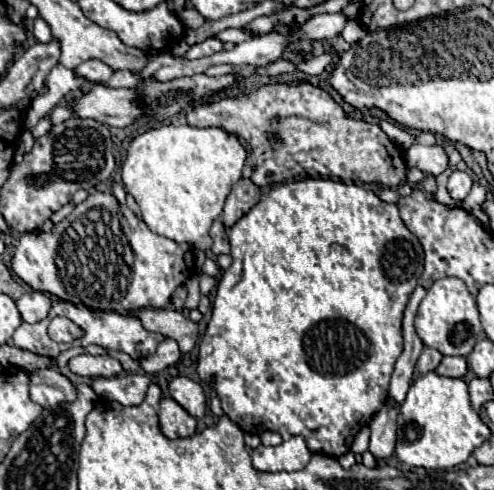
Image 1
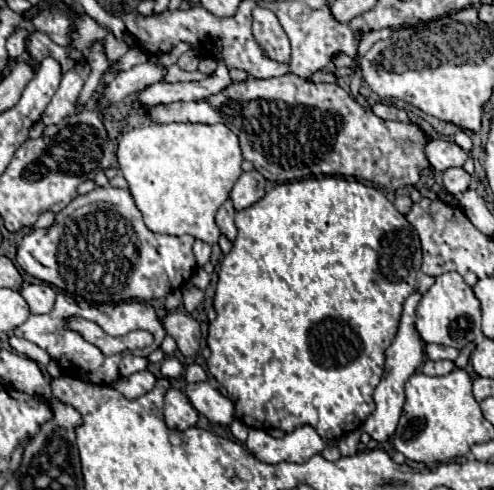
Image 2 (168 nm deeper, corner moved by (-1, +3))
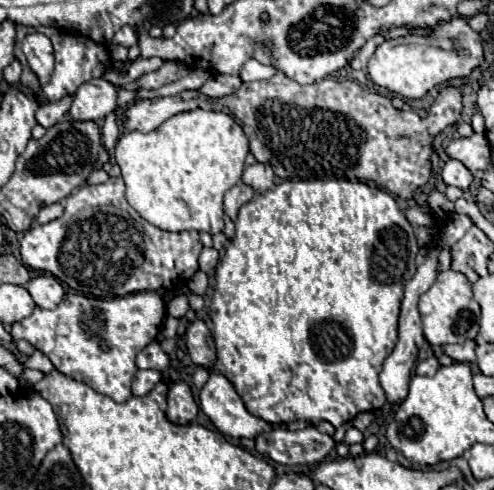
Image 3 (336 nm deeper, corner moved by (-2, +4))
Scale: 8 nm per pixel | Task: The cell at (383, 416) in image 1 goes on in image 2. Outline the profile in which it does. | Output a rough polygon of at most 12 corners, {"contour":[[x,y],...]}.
{"contour":[[406,301],[398,333],[386,349],[386,367],[374,391],[376,411],[362,423],[386,441],[402,415],[404,383],[424,359],[414,309]]}

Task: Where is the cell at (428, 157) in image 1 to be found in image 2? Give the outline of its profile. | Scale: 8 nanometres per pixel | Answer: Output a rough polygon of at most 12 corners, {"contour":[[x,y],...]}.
{"contour":[[434,139],[426,157],[436,171],[462,167],[470,153]]}

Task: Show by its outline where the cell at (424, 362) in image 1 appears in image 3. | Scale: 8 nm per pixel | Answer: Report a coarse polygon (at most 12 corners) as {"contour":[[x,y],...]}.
{"contour":[[475,340],[447,344],[443,354],[455,362],[475,362]]}

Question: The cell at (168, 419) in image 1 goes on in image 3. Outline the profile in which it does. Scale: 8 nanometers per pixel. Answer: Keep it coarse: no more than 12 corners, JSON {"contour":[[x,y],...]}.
{"contour":[[173,382],[167,394],[167,418],[189,424],[199,406],[185,382]]}

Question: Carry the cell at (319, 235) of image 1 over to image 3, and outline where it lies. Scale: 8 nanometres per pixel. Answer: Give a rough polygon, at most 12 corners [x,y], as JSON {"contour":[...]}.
{"contour":[[291,180],[217,264],[215,374],[269,424],[385,404],[417,236]]}

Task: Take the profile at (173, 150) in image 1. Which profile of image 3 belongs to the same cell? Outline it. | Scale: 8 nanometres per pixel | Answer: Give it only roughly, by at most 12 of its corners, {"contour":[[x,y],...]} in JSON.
{"contour":[[201,108],[115,160],[127,202],[167,232],[223,230],[247,136]]}

